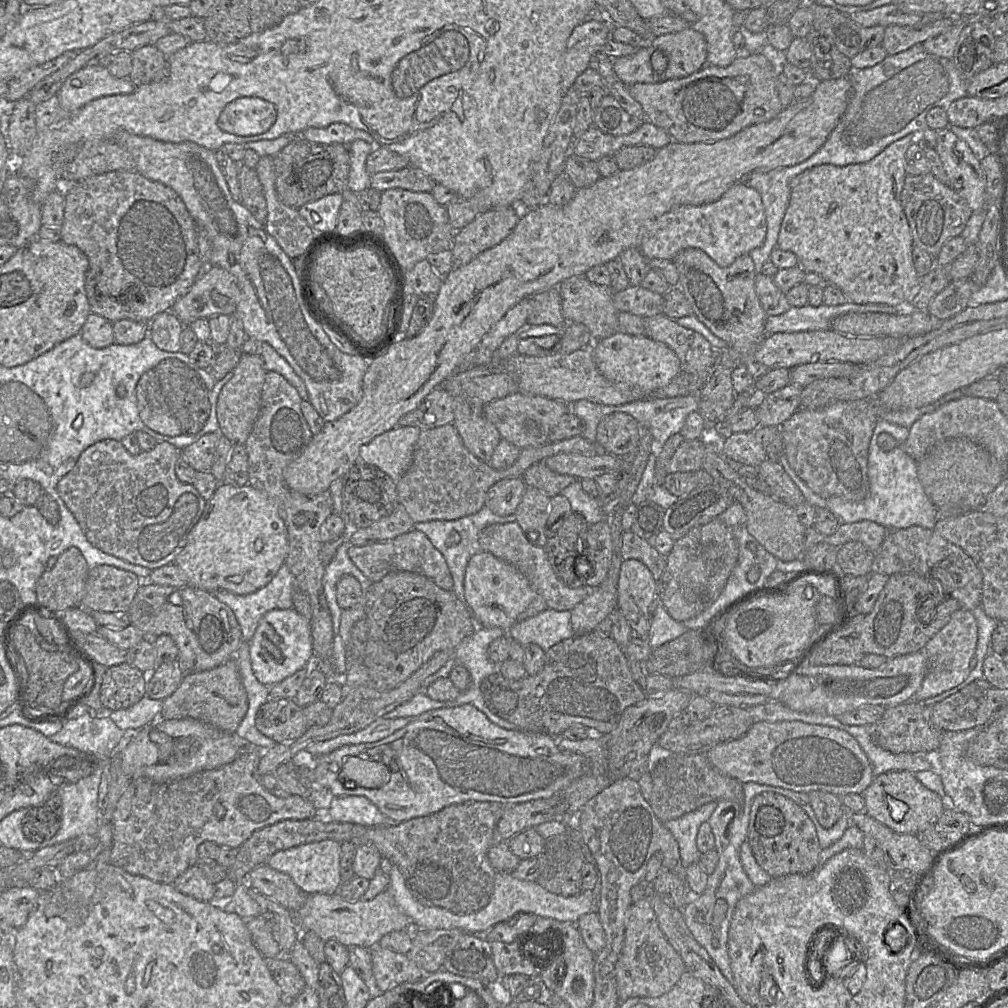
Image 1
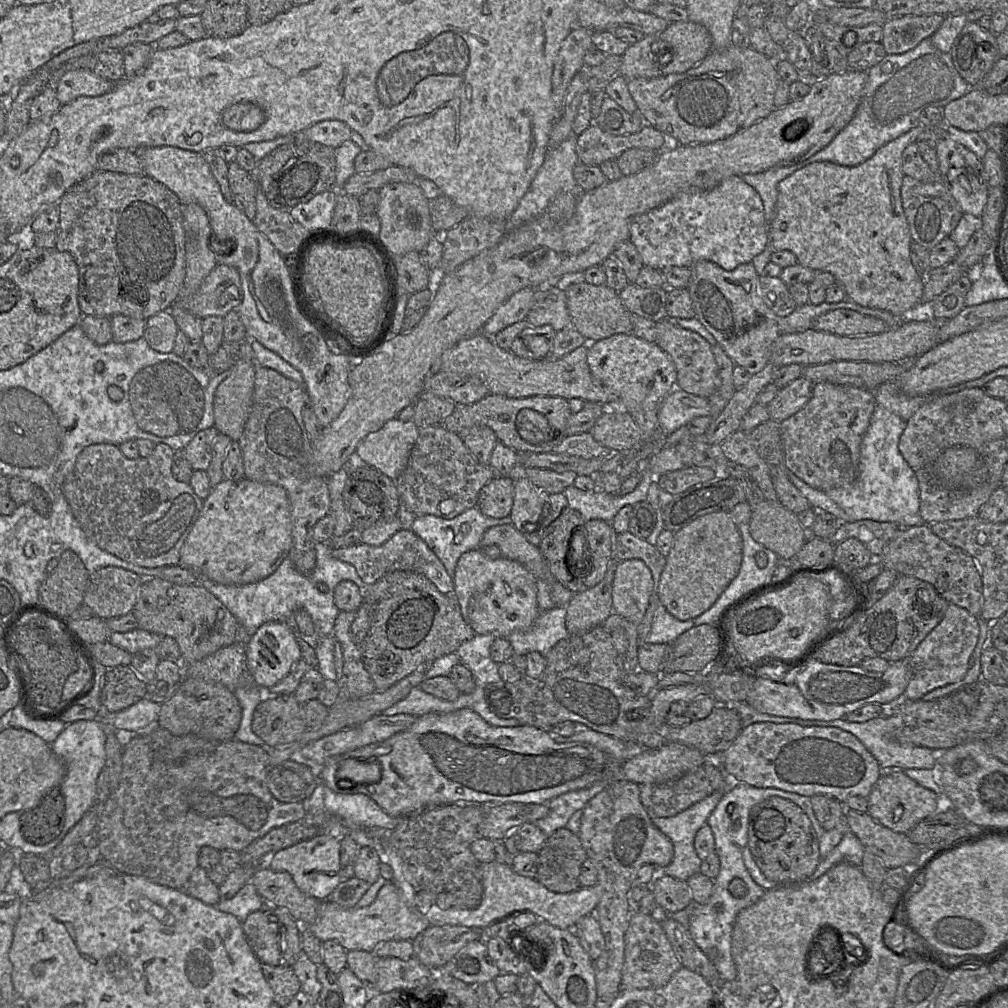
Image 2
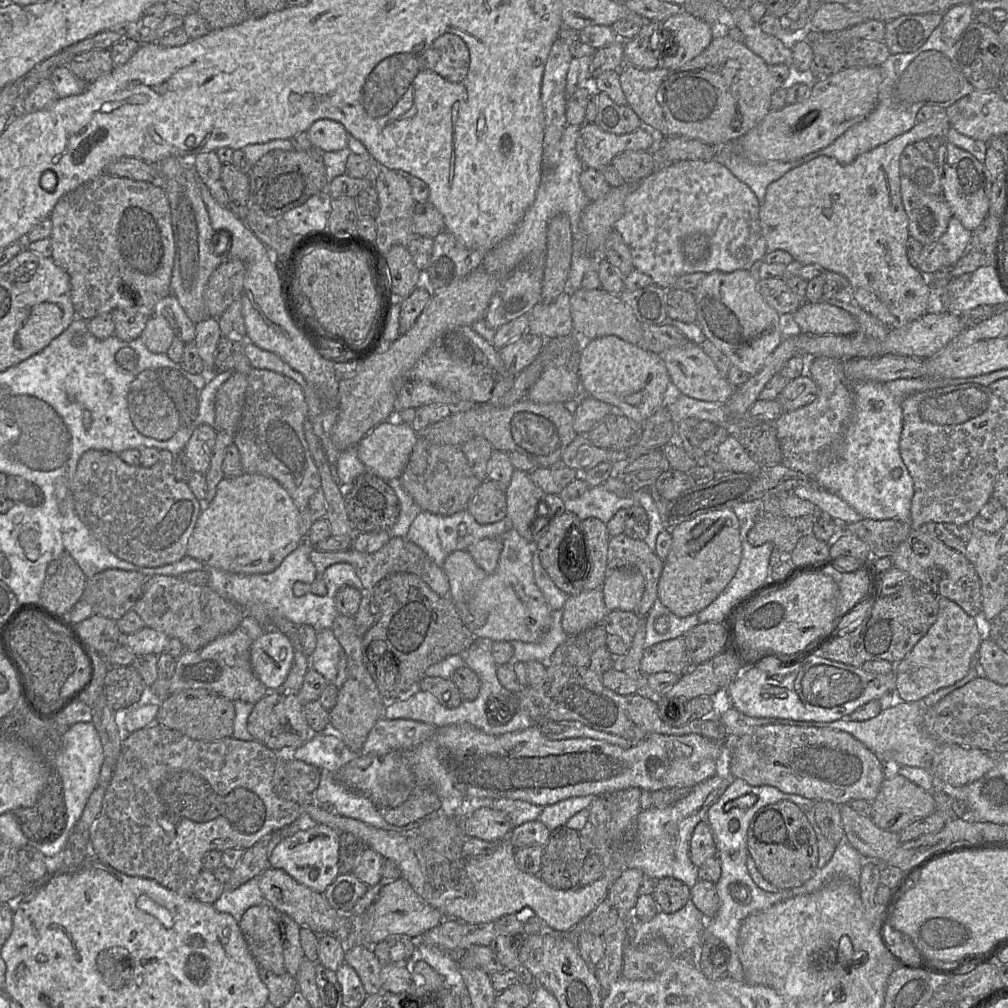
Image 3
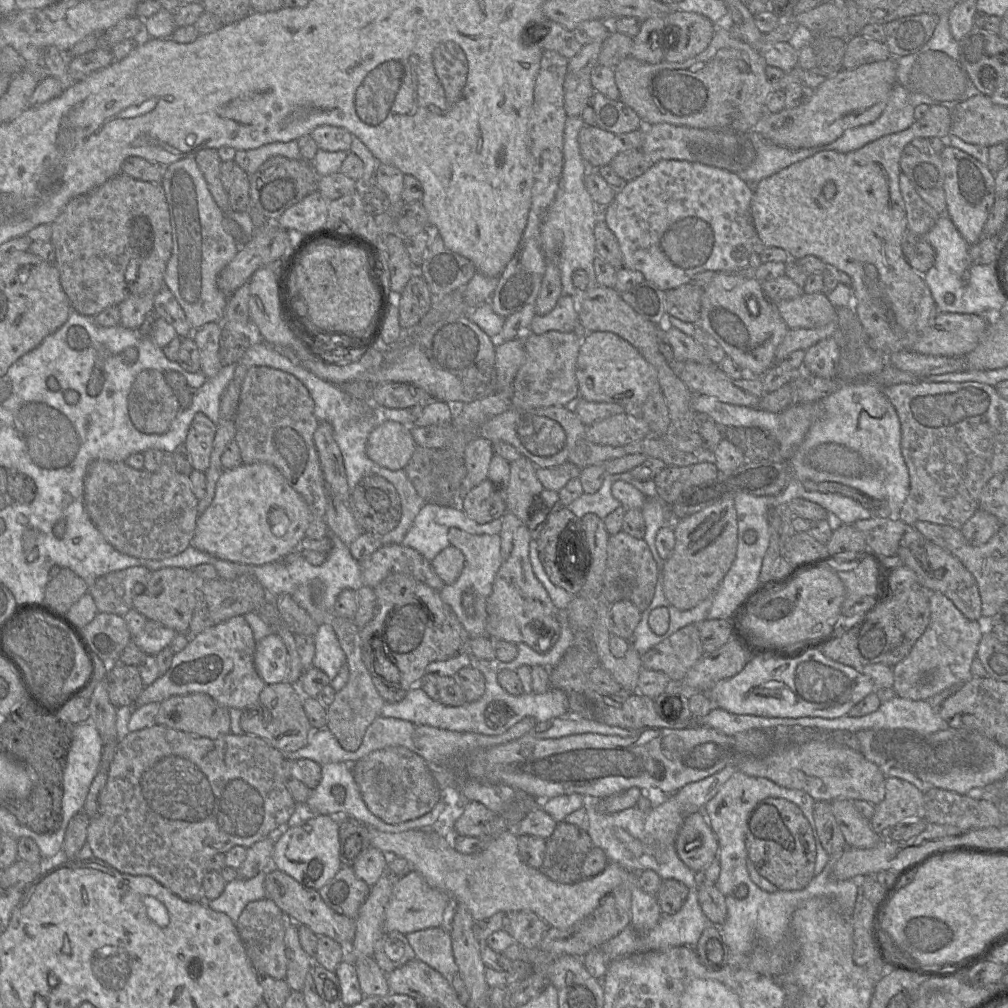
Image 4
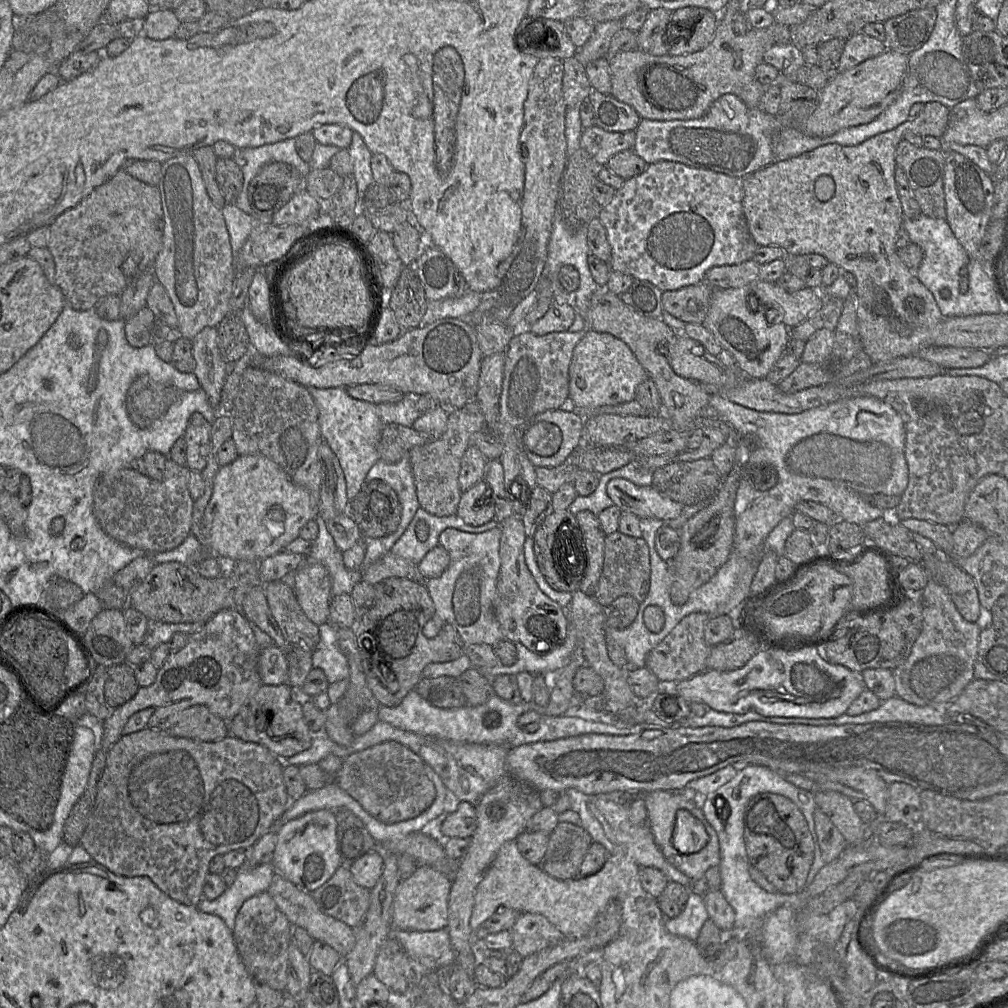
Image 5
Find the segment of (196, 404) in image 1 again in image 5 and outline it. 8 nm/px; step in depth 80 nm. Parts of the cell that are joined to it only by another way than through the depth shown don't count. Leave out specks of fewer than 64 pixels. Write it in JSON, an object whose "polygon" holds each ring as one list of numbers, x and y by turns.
{"polygon":[[140,375,126,394,126,412,140,429,146,429,159,419,183,392,173,384,155,382]]}

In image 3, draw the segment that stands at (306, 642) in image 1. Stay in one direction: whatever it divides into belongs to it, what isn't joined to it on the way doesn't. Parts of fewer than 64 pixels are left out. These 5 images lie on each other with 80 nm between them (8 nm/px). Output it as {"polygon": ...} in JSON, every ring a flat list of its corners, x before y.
{"polygon":[[266,629,251,647,251,667,268,690,278,690,293,663,294,648,289,638,275,629]]}

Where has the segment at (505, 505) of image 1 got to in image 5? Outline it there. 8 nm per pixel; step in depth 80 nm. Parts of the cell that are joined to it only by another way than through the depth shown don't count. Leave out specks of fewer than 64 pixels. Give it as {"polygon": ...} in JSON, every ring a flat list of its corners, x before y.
{"polygon":[[484,480,462,493,456,515,471,526,481,526,494,519,495,504]]}

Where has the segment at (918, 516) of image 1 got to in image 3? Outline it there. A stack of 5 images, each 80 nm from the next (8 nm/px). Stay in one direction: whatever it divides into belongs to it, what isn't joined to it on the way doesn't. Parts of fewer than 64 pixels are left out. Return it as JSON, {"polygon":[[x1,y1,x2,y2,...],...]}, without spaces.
{"polygon":[[865,381,852,384,853,413,842,442,832,450,832,461,815,476,818,487,797,487,793,493,818,507,821,514,828,514,839,525,871,520,900,520,909,522,914,482,900,454,903,416,900,402,886,388,885,383]]}

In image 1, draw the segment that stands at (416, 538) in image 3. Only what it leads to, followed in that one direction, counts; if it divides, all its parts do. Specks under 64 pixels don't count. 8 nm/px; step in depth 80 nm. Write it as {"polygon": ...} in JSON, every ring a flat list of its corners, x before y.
{"polygon":[[483,507,476,514,462,517,457,520,434,520,428,522,414,523,413,528,423,532,431,541,433,546,443,555,453,579,452,592,459,600,465,602,464,578,465,571,470,558,480,552,479,534,487,526,494,523,515,522,515,513,508,516,494,514,489,508]]}

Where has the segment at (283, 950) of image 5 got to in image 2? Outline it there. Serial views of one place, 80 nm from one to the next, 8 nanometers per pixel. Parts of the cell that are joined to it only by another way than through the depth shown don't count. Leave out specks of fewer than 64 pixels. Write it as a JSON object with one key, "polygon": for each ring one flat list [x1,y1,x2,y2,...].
{"polygon":[[264,910,250,913,242,922,247,941,261,963,277,966,282,963,279,930]]}

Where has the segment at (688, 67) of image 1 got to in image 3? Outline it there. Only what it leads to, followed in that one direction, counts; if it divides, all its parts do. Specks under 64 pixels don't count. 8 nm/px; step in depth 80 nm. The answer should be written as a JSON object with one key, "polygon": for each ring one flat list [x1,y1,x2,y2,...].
{"polygon":[[682,11,663,22,660,28,662,49,659,67,678,68,701,54,713,40,713,26]]}

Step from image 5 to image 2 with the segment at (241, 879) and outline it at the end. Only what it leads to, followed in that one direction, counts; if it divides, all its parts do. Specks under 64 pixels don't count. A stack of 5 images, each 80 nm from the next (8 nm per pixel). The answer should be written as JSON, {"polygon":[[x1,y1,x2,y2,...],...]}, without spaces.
{"polygon":[[248,881,230,899,220,900,217,905,218,910,233,914,241,923,247,916,265,907,265,901,259,895,255,885]]}

